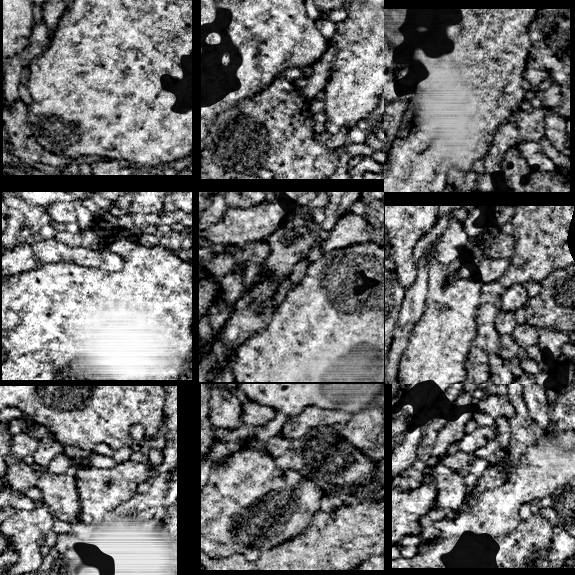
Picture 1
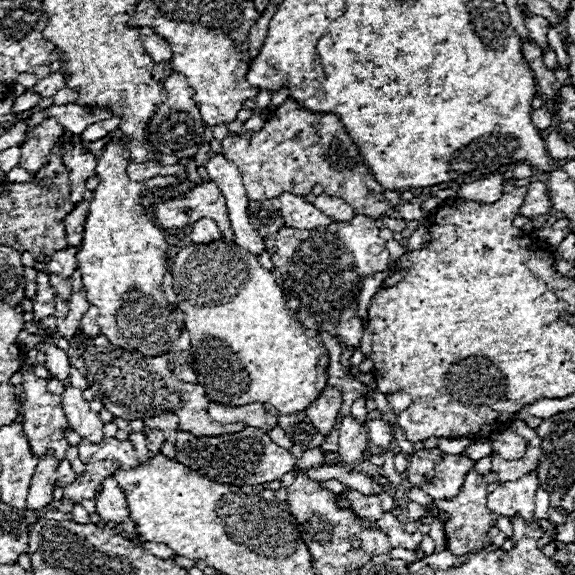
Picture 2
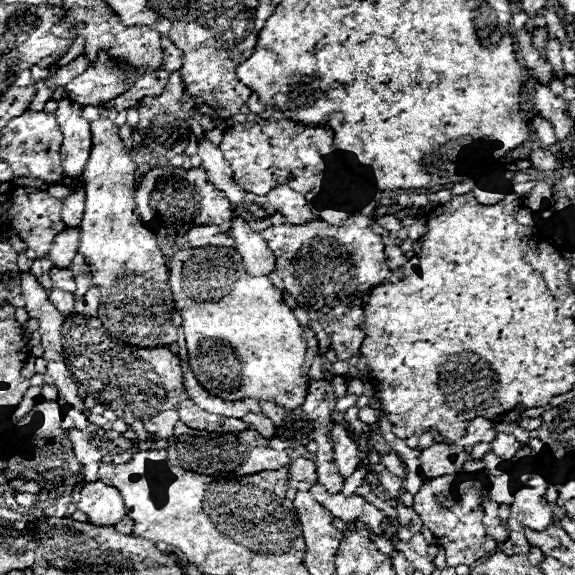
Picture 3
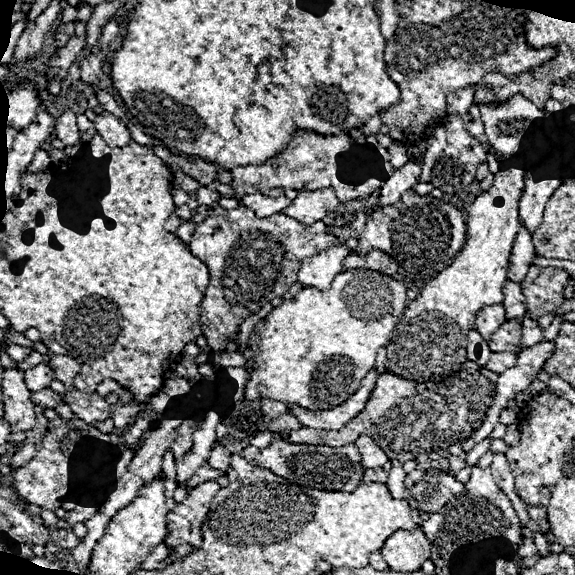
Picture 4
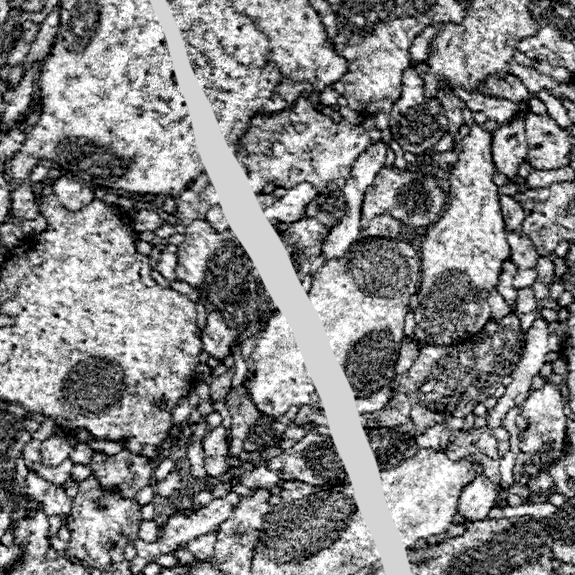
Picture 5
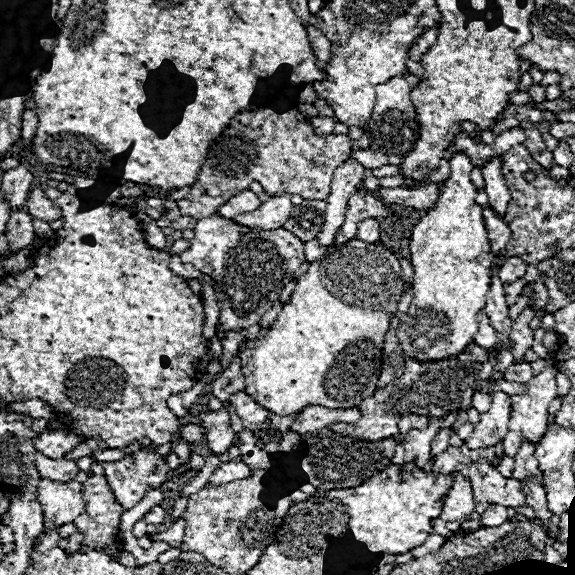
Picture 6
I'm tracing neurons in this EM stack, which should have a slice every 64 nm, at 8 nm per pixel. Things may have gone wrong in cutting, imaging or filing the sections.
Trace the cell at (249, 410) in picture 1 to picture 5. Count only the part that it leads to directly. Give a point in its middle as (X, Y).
(244, 412)

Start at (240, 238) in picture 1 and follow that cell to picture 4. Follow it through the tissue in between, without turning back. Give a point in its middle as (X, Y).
(307, 207)

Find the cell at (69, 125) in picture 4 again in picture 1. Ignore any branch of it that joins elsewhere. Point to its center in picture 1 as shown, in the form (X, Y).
(61, 213)

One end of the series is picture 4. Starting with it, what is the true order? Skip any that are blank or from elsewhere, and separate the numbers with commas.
4, 3, 5, 2, 6, 1

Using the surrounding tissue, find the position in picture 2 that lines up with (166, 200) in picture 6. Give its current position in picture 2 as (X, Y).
(408, 200)

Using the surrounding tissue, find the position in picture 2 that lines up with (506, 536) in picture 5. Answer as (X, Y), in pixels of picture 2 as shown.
(77, 540)

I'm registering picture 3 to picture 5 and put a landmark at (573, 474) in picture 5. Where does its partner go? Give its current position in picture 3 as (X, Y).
(11, 478)

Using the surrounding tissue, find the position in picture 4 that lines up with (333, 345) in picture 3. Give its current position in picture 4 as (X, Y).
(227, 330)

